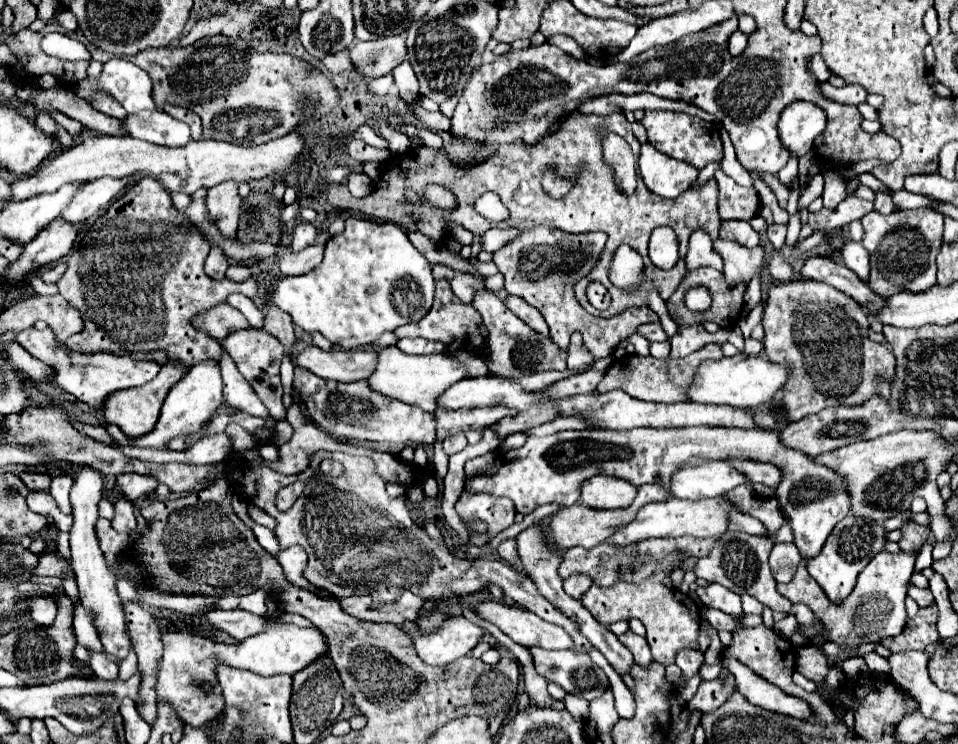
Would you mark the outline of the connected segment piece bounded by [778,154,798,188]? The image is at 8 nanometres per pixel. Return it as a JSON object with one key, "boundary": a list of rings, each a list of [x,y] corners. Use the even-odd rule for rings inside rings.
{"boundary":[[[790,154],[790,160],[788,160],[788,164],[778,172],[778,178],[790,188],[790,184],[792,184],[792,180],[798,176],[798,156],[796,154]]]}

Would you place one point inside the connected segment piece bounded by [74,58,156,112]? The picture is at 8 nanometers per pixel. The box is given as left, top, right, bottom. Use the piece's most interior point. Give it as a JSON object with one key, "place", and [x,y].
{"place":[121,78]}

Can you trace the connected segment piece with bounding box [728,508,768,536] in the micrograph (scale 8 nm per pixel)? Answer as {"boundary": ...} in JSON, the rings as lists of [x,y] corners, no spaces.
{"boundary":[[[732,508],[732,516],[728,518],[728,530],[740,530],[740,532],[748,532],[748,534],[758,534],[758,536],[766,536],[766,528],[752,516],[748,514],[742,514],[740,510]]]}

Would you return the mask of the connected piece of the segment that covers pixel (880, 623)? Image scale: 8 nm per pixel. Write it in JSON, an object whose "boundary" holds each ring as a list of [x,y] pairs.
{"boundary":[[[878,552],[870,564],[860,572],[858,582],[852,590],[852,596],[848,596],[840,606],[834,606],[828,602],[828,596],[824,596],[824,590],[818,586],[818,582],[808,574],[806,566],[800,564],[796,570],[794,578],[788,584],[778,584],[778,592],[786,596],[790,602],[800,602],[806,604],[816,620],[820,620],[828,634],[826,640],[844,644],[844,646],[858,646],[862,642],[868,642],[868,636],[876,630],[892,630],[896,634],[902,632],[906,624],[906,610],[904,610],[904,596],[906,596],[906,586],[910,582],[910,576],[914,572],[914,562],[916,562],[918,552]]]}

